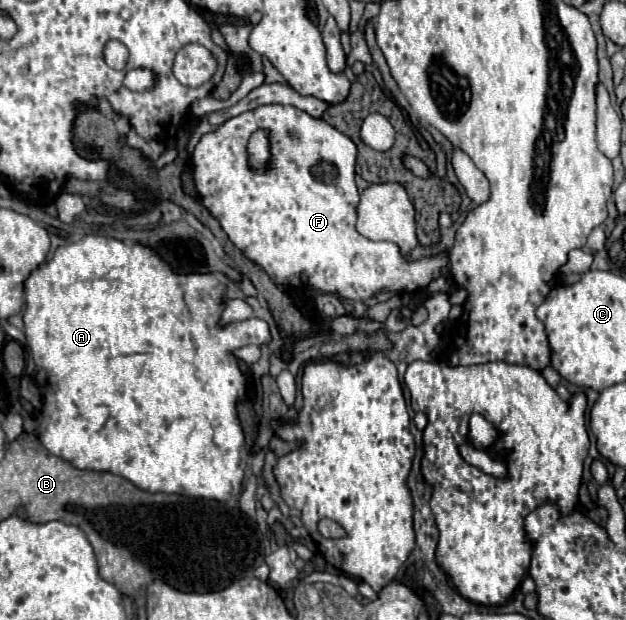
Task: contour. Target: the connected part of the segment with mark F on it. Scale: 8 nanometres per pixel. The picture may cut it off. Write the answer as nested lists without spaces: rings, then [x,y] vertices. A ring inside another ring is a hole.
[[[261,105],[253,111],[245,111],[237,117],[231,117],[227,119],[223,125],[219,125],[215,131],[209,131],[205,133],[199,143],[195,145],[193,149],[193,155],[191,155],[191,161],[193,161],[193,179],[195,179],[195,187],[197,187],[197,194],[201,195],[201,201],[203,205],[211,211],[211,215],[221,223],[223,231],[229,235],[229,239],[233,241],[233,245],[237,249],[241,249],[253,263],[261,265],[267,275],[271,277],[287,277],[289,271],[299,271],[299,273],[305,273],[309,277],[309,283],[319,289],[319,291],[325,291],[325,293],[339,293],[341,297],[345,299],[351,299],[351,301],[367,301],[369,297],[373,297],[375,293],[379,293],[381,289],[389,289],[389,291],[417,291],[421,287],[425,287],[431,279],[439,277],[443,273],[443,267],[447,265],[447,255],[437,255],[437,257],[431,257],[431,259],[421,259],[421,261],[407,261],[401,253],[399,253],[399,247],[391,241],[371,241],[363,235],[357,233],[355,229],[355,207],[357,207],[357,201],[359,201],[359,191],[357,191],[357,185],[355,185],[355,143],[343,135],[341,131],[337,131],[333,125],[325,123],[323,119],[315,119],[311,117],[309,113],[305,111],[299,111],[291,105]],[[259,129],[265,129],[269,133],[269,161],[267,161],[267,167],[265,169],[255,169],[249,165],[249,151],[247,151],[247,143],[249,143],[249,137],[259,131]]]

